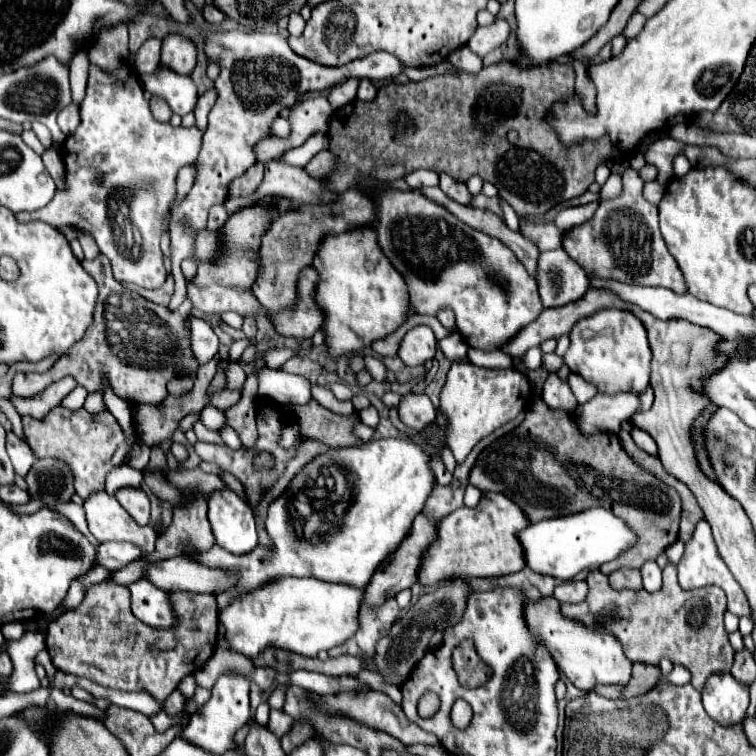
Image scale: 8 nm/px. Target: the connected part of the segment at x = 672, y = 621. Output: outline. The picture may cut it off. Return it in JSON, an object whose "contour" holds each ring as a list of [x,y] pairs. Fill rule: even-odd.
{"contour":[[[667,564],[667,568],[663,570],[663,588],[655,594],[649,594],[645,590],[633,592],[633,590],[613,590],[607,582],[607,576],[599,570],[589,572],[585,570],[578,574],[574,579],[585,580],[589,584],[589,596],[587,600],[579,602],[579,604],[561,604],[561,614],[581,622],[583,626],[601,626],[605,632],[611,632],[613,636],[617,636],[617,640],[621,642],[621,648],[625,652],[625,656],[631,662],[643,662],[643,664],[659,664],[661,658],[669,658],[673,664],[683,664],[689,672],[691,672],[691,684],[695,690],[703,690],[705,680],[715,674],[715,672],[729,672],[731,664],[733,664],[733,654],[735,650],[729,644],[725,626],[723,626],[723,612],[727,610],[725,604],[725,594],[721,588],[717,586],[705,586],[705,588],[697,588],[697,590],[681,590],[679,582],[677,582],[677,568],[673,564]]]}

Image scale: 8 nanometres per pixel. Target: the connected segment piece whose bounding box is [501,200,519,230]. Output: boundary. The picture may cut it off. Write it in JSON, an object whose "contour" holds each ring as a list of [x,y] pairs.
{"contour":[[[501,200],[503,206],[503,220],[511,230],[519,230],[519,216],[515,212],[509,212],[509,204],[505,200]]]}

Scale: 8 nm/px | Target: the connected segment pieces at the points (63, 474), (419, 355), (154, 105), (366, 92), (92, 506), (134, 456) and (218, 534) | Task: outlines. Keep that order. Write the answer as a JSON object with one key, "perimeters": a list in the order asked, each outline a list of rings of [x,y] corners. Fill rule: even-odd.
{"perimeters":[[[[37,460],[33,470],[25,476],[31,500],[39,498],[45,502],[69,502],[75,494],[71,468],[61,460]]],[[[413,326],[407,330],[399,344],[399,358],[405,366],[421,366],[423,362],[435,358],[437,340],[429,326]]],[[[151,96],[149,106],[151,106],[151,114],[153,114],[153,118],[157,118],[157,122],[169,122],[169,118],[171,118],[173,112],[169,110],[169,104],[163,98]]],[[[363,78],[361,84],[359,84],[359,90],[357,90],[357,98],[363,100],[363,102],[369,102],[369,100],[375,98],[375,94],[377,94],[377,88],[371,84],[371,80]]],[[[105,490],[89,494],[83,508],[89,532],[99,542],[133,542],[141,546],[145,554],[151,554],[155,550],[155,530],[151,526],[137,526],[133,518],[127,514],[127,510],[119,506],[115,496],[107,494]]],[[[137,438],[135,440],[135,446],[131,450],[131,456],[129,456],[129,466],[131,468],[137,468],[137,470],[143,470],[149,462],[149,448]]],[[[233,490],[209,496],[209,522],[217,544],[231,554],[247,554],[257,546],[253,512]]]]}

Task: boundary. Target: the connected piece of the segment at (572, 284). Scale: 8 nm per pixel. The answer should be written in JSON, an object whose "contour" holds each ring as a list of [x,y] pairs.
{"contour":[[[563,248],[539,254],[537,290],[543,308],[559,308],[575,302],[589,290],[589,278]]]}

